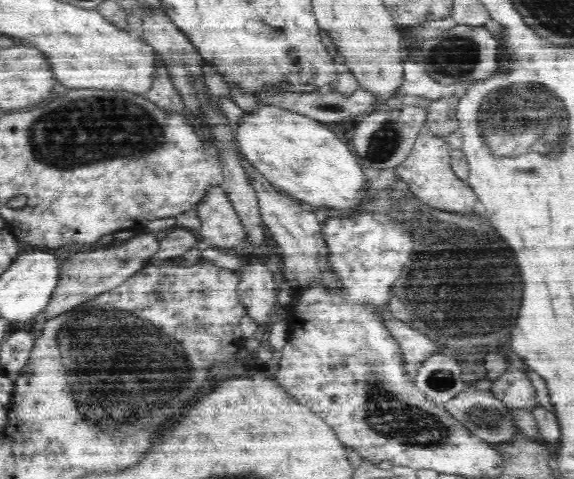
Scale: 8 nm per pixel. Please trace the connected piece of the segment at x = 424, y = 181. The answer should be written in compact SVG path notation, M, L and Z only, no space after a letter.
M423 128L417 135L409 157L403 164L395 166L393 171L395 171L396 178L403 180L421 202L441 208L441 210L454 210L461 213L466 210L471 213L475 206L476 194L468 183L457 178L451 169L452 150L444 135Z

